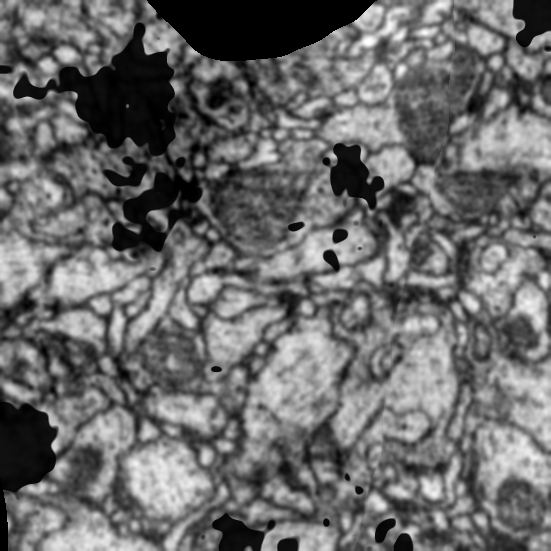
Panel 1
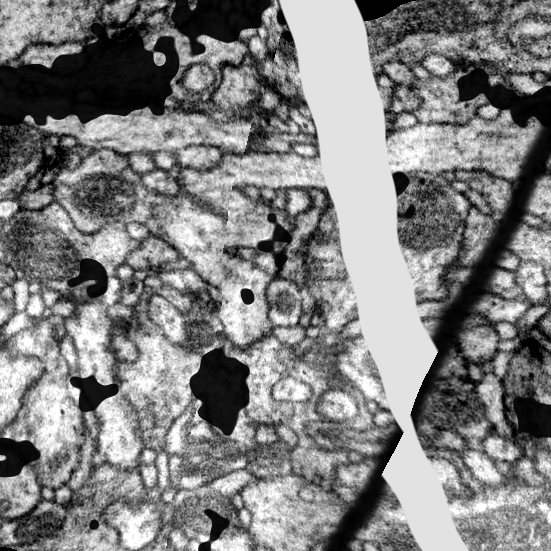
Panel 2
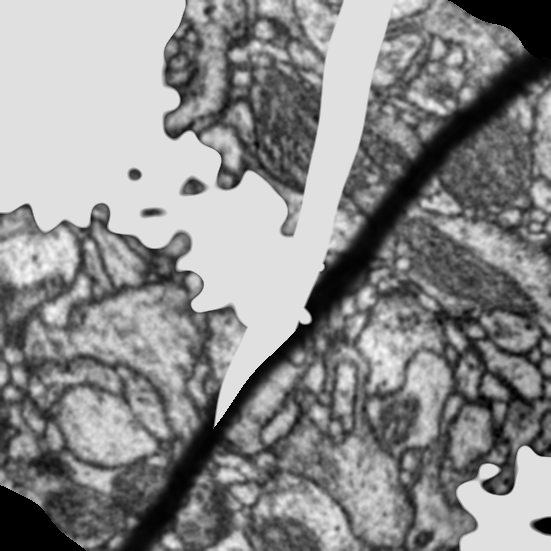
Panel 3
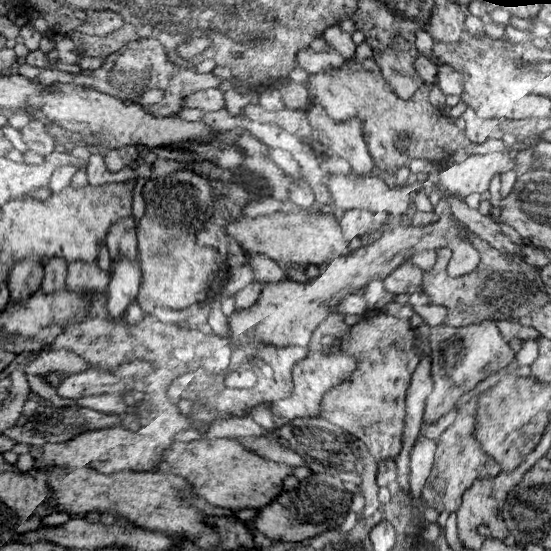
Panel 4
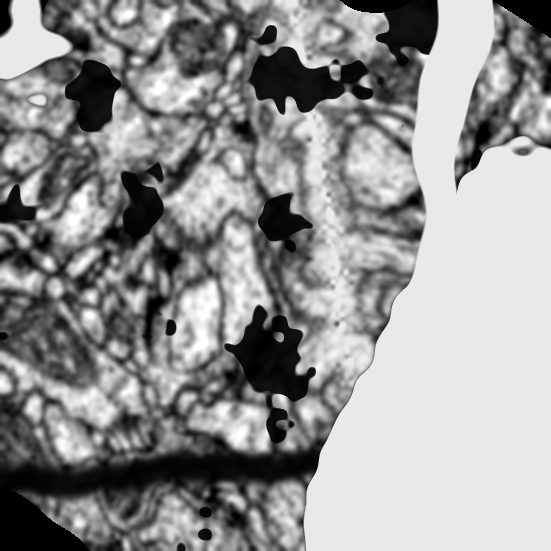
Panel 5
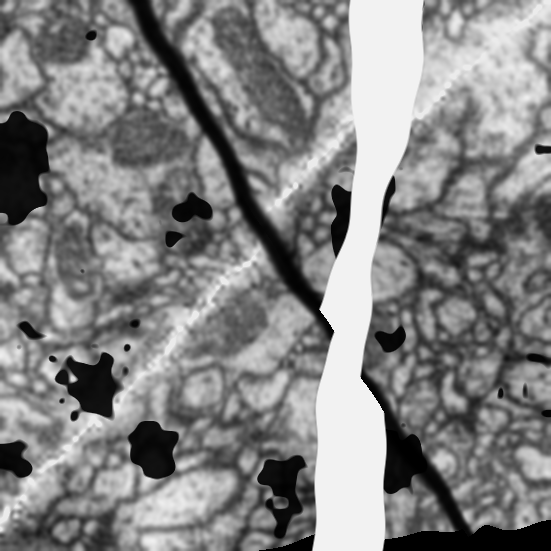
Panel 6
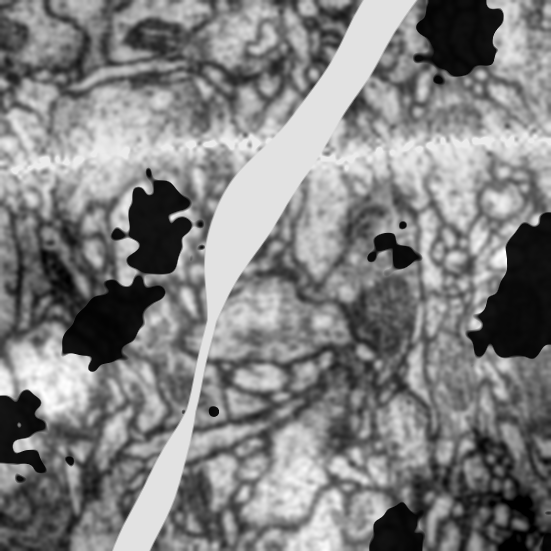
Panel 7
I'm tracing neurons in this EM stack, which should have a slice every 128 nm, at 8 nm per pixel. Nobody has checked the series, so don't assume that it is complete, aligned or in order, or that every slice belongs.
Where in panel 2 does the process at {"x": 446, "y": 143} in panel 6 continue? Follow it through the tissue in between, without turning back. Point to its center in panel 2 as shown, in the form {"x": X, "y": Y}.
{"x": 418, "y": 227}

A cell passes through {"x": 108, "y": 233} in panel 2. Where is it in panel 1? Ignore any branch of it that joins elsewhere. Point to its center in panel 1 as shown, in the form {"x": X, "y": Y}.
{"x": 494, "y": 289}

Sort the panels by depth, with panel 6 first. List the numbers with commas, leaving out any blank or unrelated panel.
6, 5, 3, 1, 7, 4, 2

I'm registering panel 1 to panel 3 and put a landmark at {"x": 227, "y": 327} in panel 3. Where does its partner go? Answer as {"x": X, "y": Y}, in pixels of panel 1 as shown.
{"x": 308, "y": 369}

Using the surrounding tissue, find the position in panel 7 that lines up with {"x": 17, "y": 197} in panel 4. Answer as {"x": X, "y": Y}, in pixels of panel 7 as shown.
{"x": 314, "y": 490}

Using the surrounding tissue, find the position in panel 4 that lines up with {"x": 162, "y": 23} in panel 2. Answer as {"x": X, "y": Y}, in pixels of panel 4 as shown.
{"x": 424, "y": 92}

